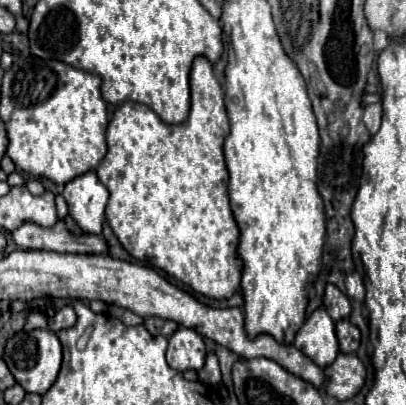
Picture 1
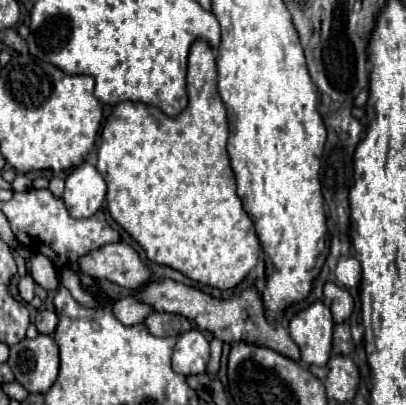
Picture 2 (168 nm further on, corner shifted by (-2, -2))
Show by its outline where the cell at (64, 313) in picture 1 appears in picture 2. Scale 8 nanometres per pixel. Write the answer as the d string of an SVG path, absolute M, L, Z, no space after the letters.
M44 309L38 313L36 317L36 327L38 327L38 333L46 333L46 335L52 335L58 327L58 313L54 309Z

